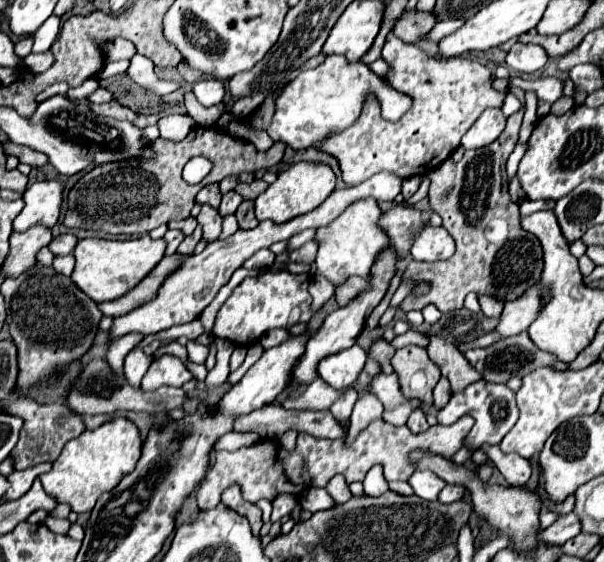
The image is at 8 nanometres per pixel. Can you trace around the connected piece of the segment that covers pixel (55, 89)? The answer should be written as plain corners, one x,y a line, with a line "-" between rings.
54,83
54,85
50,85
50,87
46,87
42,93
40,93
40,101
44,101
44,99
48,99
48,97
52,97
52,95
64,95
64,97
68,97
68,83

